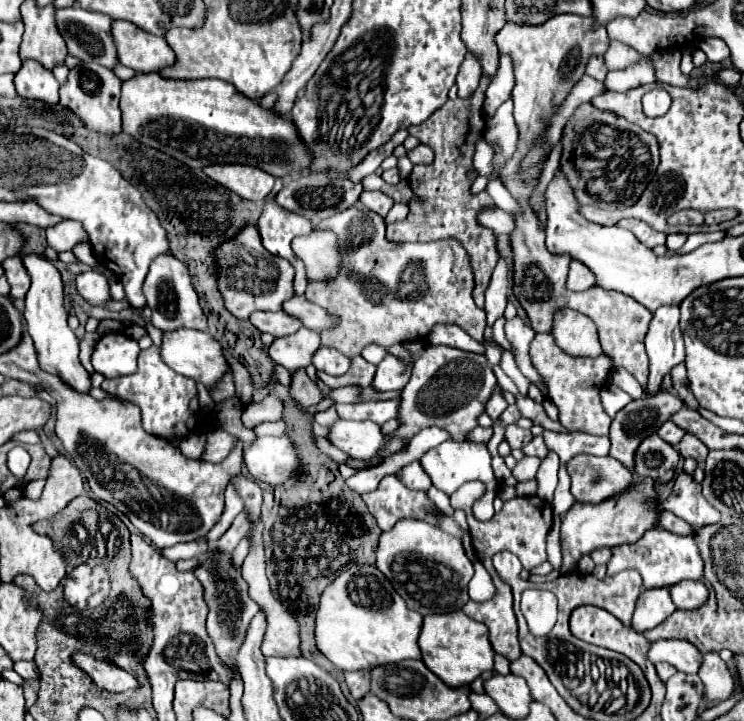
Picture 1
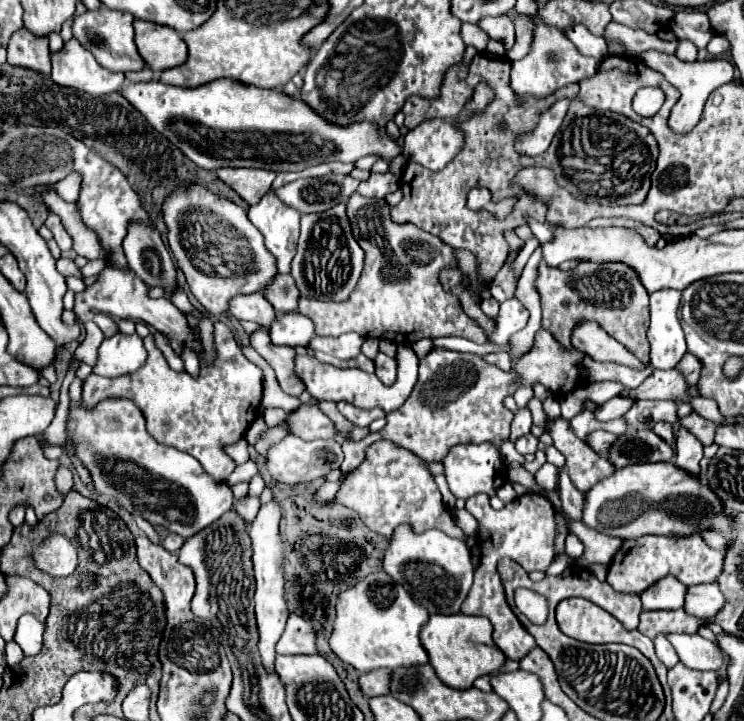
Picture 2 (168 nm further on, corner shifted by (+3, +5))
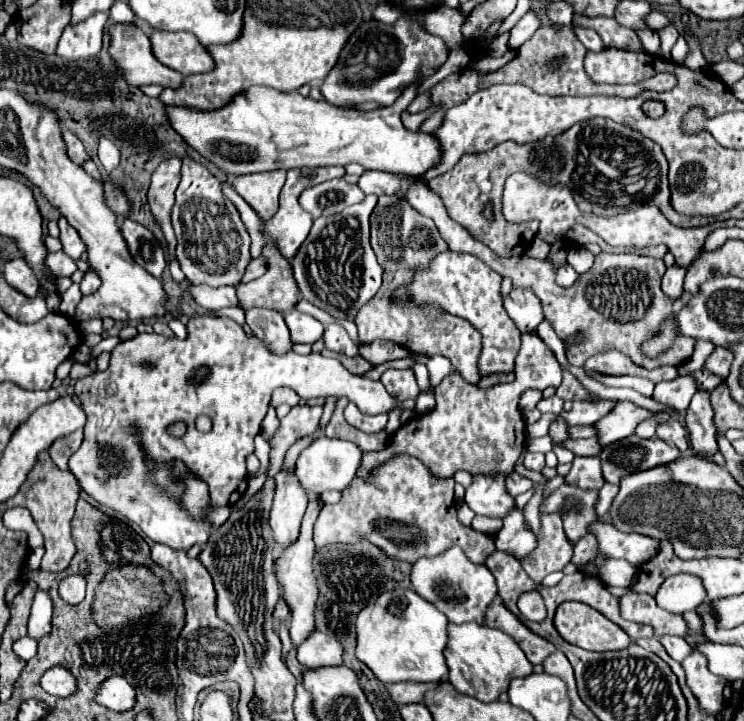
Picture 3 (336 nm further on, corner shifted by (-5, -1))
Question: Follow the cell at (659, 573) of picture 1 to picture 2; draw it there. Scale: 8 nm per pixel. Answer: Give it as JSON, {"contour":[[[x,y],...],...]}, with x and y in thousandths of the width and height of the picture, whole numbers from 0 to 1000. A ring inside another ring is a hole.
{"contour":[[[871,741],[858,749],[841,749],[831,768],[825,771],[820,788],[817,788],[817,810],[841,824],[858,824],[866,821],[871,813],[884,807],[887,802],[903,796],[917,810],[933,813],[933,810],[952,810],[962,807],[970,796],[970,777],[973,768],[968,763],[954,760],[941,741],[925,743],[925,746],[909,746],[909,743],[884,743]]]}

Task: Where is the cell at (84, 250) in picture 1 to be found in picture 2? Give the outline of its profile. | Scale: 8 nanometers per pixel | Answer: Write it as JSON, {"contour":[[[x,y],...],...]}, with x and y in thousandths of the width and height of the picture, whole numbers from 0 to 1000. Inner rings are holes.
{"contour":[[[97,237],[85,250],[73,255],[71,262],[86,277],[101,280],[106,272],[109,250],[109,243],[105,239]]]}

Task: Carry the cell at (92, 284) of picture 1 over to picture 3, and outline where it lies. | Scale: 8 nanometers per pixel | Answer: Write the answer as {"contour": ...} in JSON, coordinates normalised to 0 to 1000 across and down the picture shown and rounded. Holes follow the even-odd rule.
{"contour":[[[86,350],[65,352],[62,366],[67,369],[73,383],[97,383],[102,377],[102,363],[97,358],[91,358]]]}

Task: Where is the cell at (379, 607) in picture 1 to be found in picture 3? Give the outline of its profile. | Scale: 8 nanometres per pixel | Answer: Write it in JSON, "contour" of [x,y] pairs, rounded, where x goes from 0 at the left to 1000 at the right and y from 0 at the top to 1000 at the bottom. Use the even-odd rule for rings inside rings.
{"contour":[[[554,816],[519,818],[519,821],[513,821],[513,824],[505,829],[505,835],[503,835],[500,840],[487,843],[487,846],[481,849],[481,854],[478,854],[478,913],[481,913],[484,918],[489,918],[489,921],[503,932],[503,938],[505,938],[511,946],[516,946],[516,949],[546,946],[546,943],[551,943],[551,946],[591,946],[591,943],[602,935],[602,924],[599,924],[599,915],[597,915],[597,907],[594,907],[594,902],[597,902],[597,896],[599,896],[599,868],[602,868],[599,854],[597,854],[594,849],[589,849],[586,840],[578,840],[578,835],[573,835],[570,829],[565,829]]]}

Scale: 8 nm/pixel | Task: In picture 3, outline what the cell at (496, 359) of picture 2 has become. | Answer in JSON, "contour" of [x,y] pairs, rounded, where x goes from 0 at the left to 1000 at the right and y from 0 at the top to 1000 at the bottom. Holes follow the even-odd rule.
{"contour":[[[685,516],[681,519],[661,519],[657,521],[648,523],[642,534],[647,538],[657,538],[659,535],[665,534],[665,528],[668,530],[683,530],[690,528],[692,524],[692,517]]]}

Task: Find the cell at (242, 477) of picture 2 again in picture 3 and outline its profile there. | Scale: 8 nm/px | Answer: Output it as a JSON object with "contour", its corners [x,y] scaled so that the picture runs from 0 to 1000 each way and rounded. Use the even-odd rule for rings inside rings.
{"contour":[[[347,602],[347,605],[344,605],[344,624],[341,624],[341,630],[344,630],[347,638],[349,638],[349,649],[347,649],[341,657],[336,657],[336,663],[347,663],[347,660],[352,660],[352,657],[358,655],[358,649],[360,649],[360,627],[363,627],[360,613]]]}

